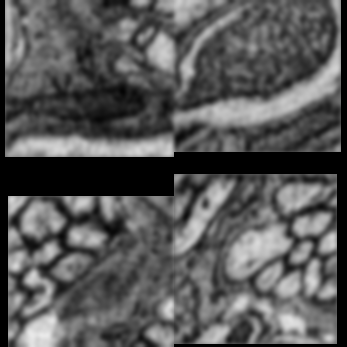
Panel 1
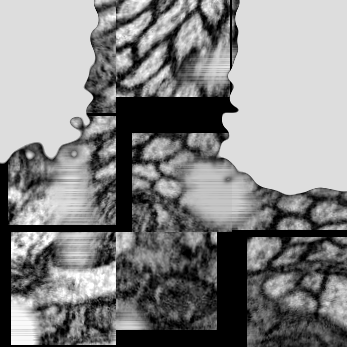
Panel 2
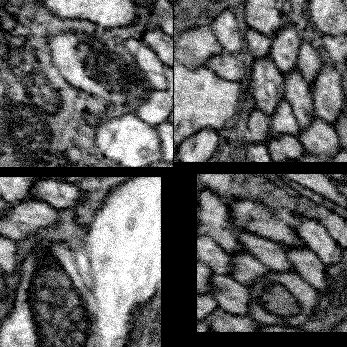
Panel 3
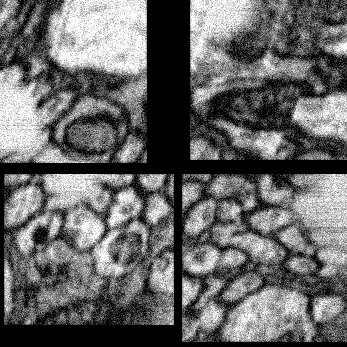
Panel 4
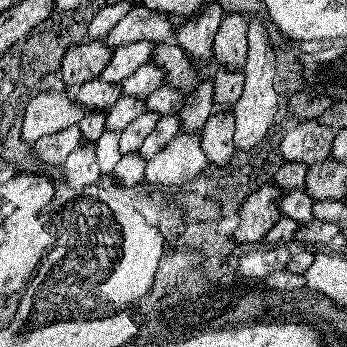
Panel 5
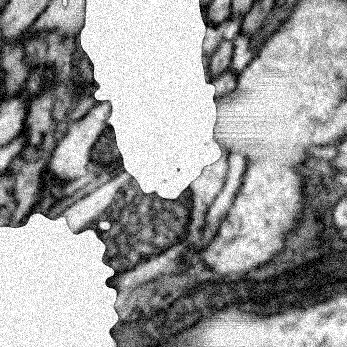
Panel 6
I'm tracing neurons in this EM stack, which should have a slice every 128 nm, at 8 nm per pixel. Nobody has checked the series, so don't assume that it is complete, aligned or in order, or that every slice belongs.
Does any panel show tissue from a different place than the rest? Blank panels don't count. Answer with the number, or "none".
none

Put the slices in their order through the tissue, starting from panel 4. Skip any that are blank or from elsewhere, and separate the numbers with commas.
4, 3, 2, 5, 1, 6

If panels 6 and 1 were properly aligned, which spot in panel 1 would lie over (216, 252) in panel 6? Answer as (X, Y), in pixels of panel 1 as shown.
(18, 75)

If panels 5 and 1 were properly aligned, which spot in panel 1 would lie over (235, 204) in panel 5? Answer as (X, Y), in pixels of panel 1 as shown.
(87, 11)

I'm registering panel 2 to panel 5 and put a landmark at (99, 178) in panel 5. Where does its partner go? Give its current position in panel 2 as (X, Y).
(150, 178)

